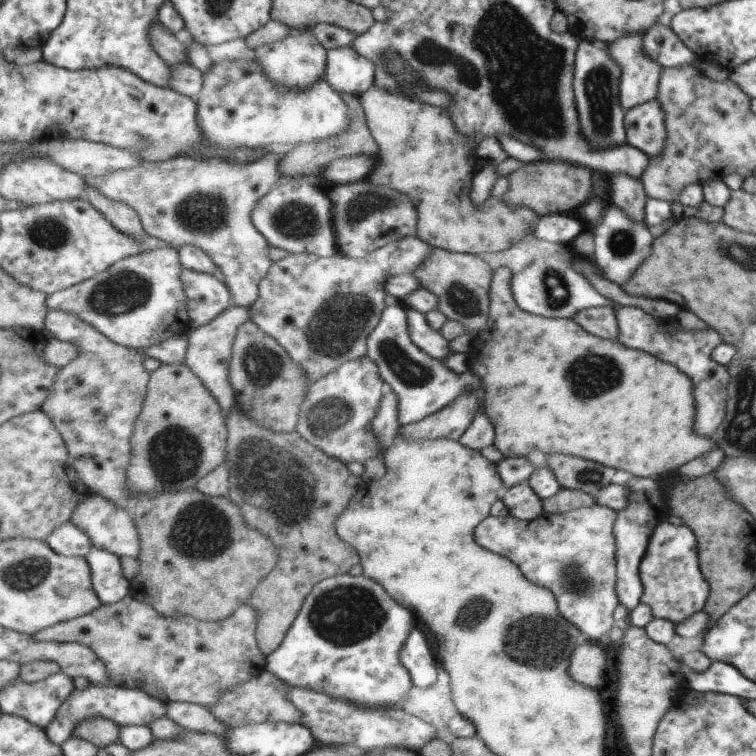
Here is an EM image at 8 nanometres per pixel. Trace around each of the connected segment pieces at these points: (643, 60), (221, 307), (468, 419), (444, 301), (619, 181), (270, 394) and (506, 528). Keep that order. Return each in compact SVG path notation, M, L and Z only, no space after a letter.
M630 34L612 42L606 42L608 46L608 56L614 58L614 62L620 68L620 105L626 112L630 108L642 105L650 100L656 99L659 95L659 82L663 78L664 68L648 58L647 47L644 46L644 36L642 34Z
M182 266L182 276L189 296L193 330L211 324L220 314L232 308L233 295L224 280L186 266Z
M462 394L454 402L442 408L435 415L406 426L400 425L396 439L427 440L446 438L460 441L471 427L472 418L480 410L479 394Z
M434 247L432 254L426 258L426 264L420 266L413 276L420 280L424 289L438 298L439 312L447 319L460 322L465 332L473 337L484 332L484 328L488 326L490 286L494 272L480 256L458 254Z
M609 174L607 184L612 182L612 202L616 208L624 210L632 220L645 222L646 194L641 180L634 180L626 174Z
M253 319L240 326L232 346L230 383L237 393L236 401L244 406L244 412L257 424L260 422L278 434L295 431L300 408L309 390L306 374L292 362L288 350L274 336L264 332Z
M597 502L564 514L544 513L532 521L520 521L511 515L488 516L476 528L476 542L512 560L528 581L554 594L564 618L586 632L590 640L600 640L612 628L612 614L618 606L616 520L614 509Z

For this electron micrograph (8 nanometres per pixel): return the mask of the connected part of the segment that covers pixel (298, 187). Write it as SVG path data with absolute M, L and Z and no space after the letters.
M292 178L279 182L254 210L253 218L267 240L289 254L306 252L320 257L340 254L332 226L332 200L306 180Z

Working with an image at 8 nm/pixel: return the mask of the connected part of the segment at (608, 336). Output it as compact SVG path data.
M596 306L574 314L572 319L593 336L602 340L618 340L618 320L615 310L608 306Z

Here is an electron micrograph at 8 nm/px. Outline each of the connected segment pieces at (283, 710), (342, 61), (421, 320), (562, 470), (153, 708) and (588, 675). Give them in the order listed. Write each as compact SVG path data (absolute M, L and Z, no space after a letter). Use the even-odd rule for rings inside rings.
M269 669L264 670L260 676L240 684L236 692L226 694L224 702L218 702L218 704L212 704L212 706L207 707L218 720L231 727L242 728L266 722L288 722L302 725L302 716L296 710L296 706L288 702L284 686L286 686L284 681L274 672L271 672Z
M346 46L330 48L326 52L325 80L337 93L346 92L360 100L374 82L374 64Z
M406 308L408 321L408 336L419 346L423 352L430 357L448 358L455 353L450 350L450 342L436 330L432 330L428 325L426 316L414 310L414 308Z
M546 456L548 469L558 478L562 489L578 490L596 500L598 492L611 484L616 470L576 456Z
M90 683L86 690L78 690L72 694L70 700L66 700L63 708L58 712L56 720L52 722L52 726L48 726L47 732L52 742L60 747L75 737L74 732L78 728L80 722L90 720L90 718L110 718L114 720L120 727L122 726L148 726L152 727L156 720L164 718L168 714L168 704L162 698L154 697L151 692L145 688L130 688L125 685L104 686L104 684Z
M588 642L580 652L576 652L576 660L572 660L572 676L576 682L588 684L590 688L604 688L606 684L606 652L600 644Z

